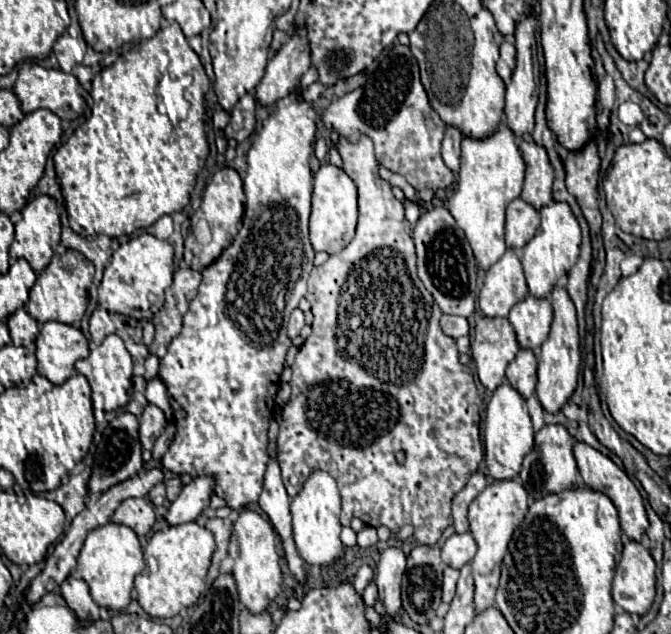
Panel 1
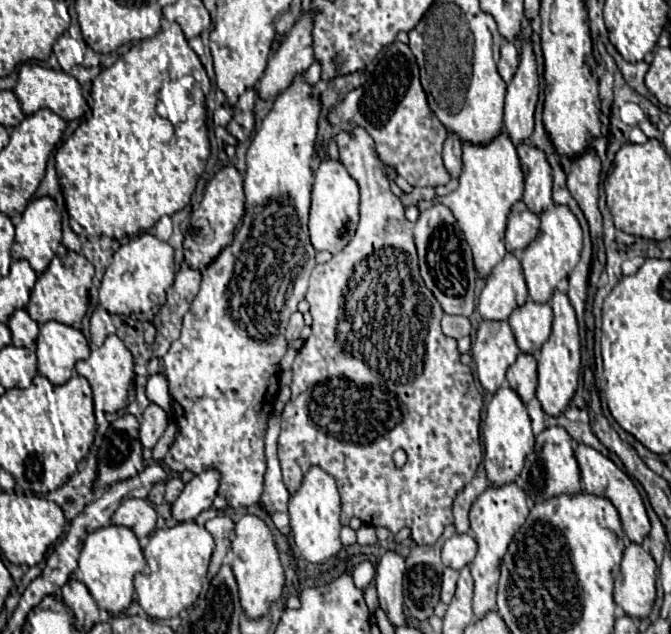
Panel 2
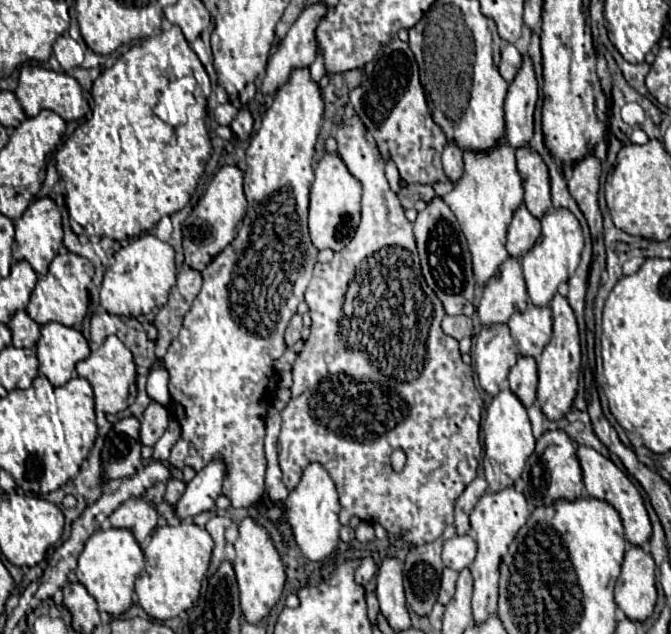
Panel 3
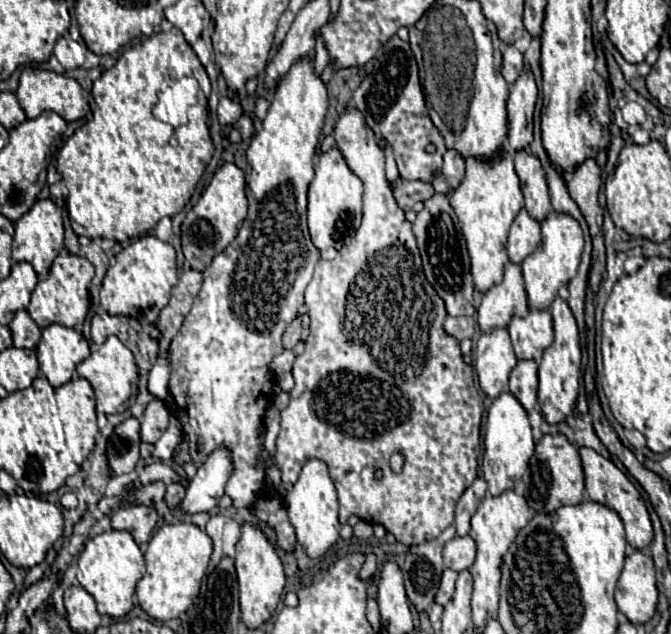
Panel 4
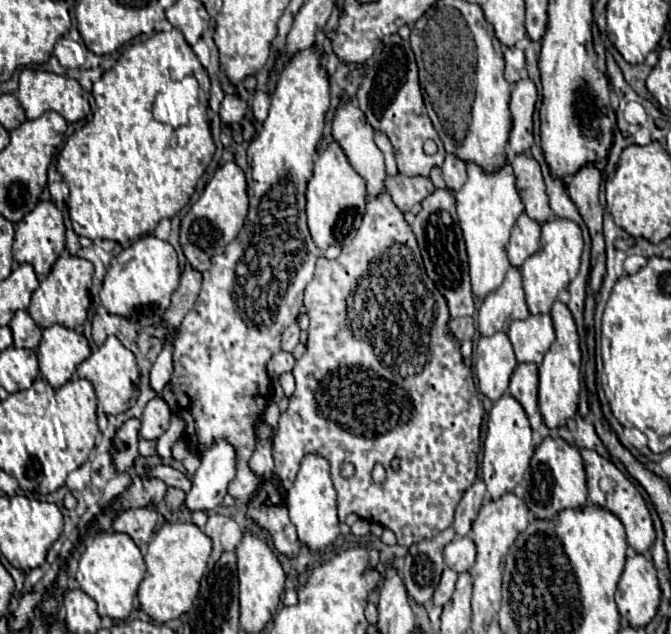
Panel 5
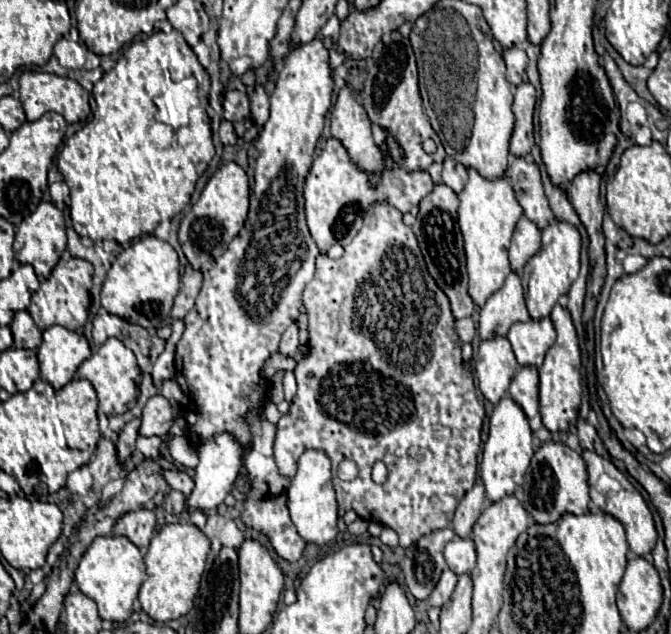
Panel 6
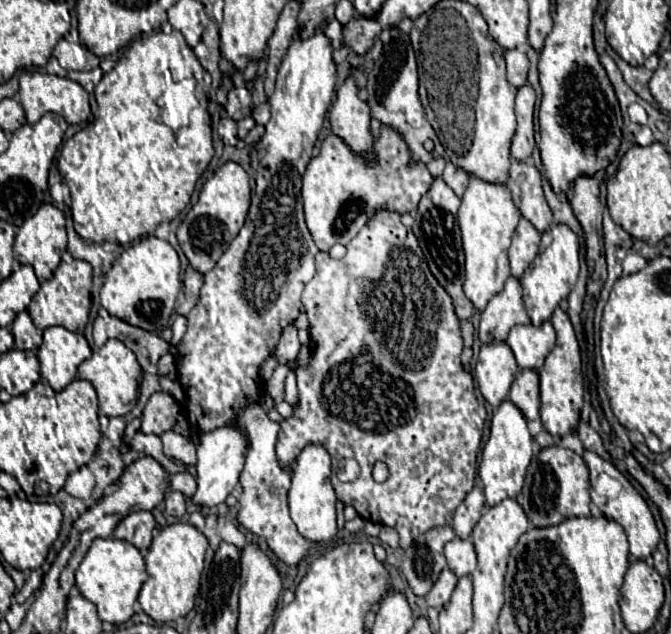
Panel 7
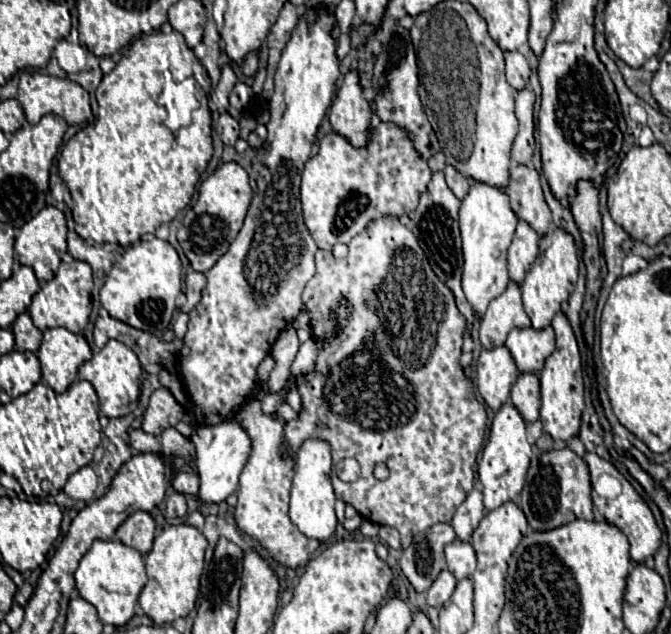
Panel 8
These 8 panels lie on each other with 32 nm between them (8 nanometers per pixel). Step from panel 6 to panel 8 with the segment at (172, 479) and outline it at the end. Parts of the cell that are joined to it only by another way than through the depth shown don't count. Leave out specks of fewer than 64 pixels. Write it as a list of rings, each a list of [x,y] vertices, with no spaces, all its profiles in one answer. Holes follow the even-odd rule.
[[[180,472],[176,474],[176,490],[182,494],[196,494],[198,492],[198,476]]]

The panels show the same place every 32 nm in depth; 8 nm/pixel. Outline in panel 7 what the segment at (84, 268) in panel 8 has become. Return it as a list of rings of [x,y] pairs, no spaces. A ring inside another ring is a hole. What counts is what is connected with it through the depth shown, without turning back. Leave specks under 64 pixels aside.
[[[62,260],[54,270],[52,278],[46,280],[40,290],[32,296],[28,314],[40,330],[50,326],[64,326],[72,332],[78,332],[86,326],[90,314],[90,288],[92,288],[92,266],[84,260]]]

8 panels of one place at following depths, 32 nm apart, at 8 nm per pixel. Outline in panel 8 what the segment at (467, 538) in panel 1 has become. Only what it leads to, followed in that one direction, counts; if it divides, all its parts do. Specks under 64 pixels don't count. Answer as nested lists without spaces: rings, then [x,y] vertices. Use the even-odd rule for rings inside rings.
[[[456,538],[452,544],[446,546],[446,562],[448,562],[448,570],[458,580],[470,578],[472,572],[476,570],[476,552],[470,542],[462,542]]]

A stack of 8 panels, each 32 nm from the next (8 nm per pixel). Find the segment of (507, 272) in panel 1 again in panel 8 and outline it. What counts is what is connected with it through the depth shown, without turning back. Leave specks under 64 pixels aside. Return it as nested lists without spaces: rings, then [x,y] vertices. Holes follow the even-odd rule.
[[[508,282],[504,294],[496,296],[480,322],[480,342],[484,348],[500,346],[512,328],[530,326],[530,318],[522,306],[522,290],[516,282]]]

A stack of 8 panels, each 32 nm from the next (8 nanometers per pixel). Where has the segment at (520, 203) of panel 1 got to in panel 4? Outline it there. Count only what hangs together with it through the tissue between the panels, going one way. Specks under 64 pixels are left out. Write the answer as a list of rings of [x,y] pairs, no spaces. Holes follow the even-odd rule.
[[[522,208],[514,218],[508,234],[508,256],[512,262],[520,264],[520,260],[524,260],[524,256],[528,256],[528,252],[532,252],[536,244],[540,244],[540,222],[534,220],[526,212],[526,208]]]

